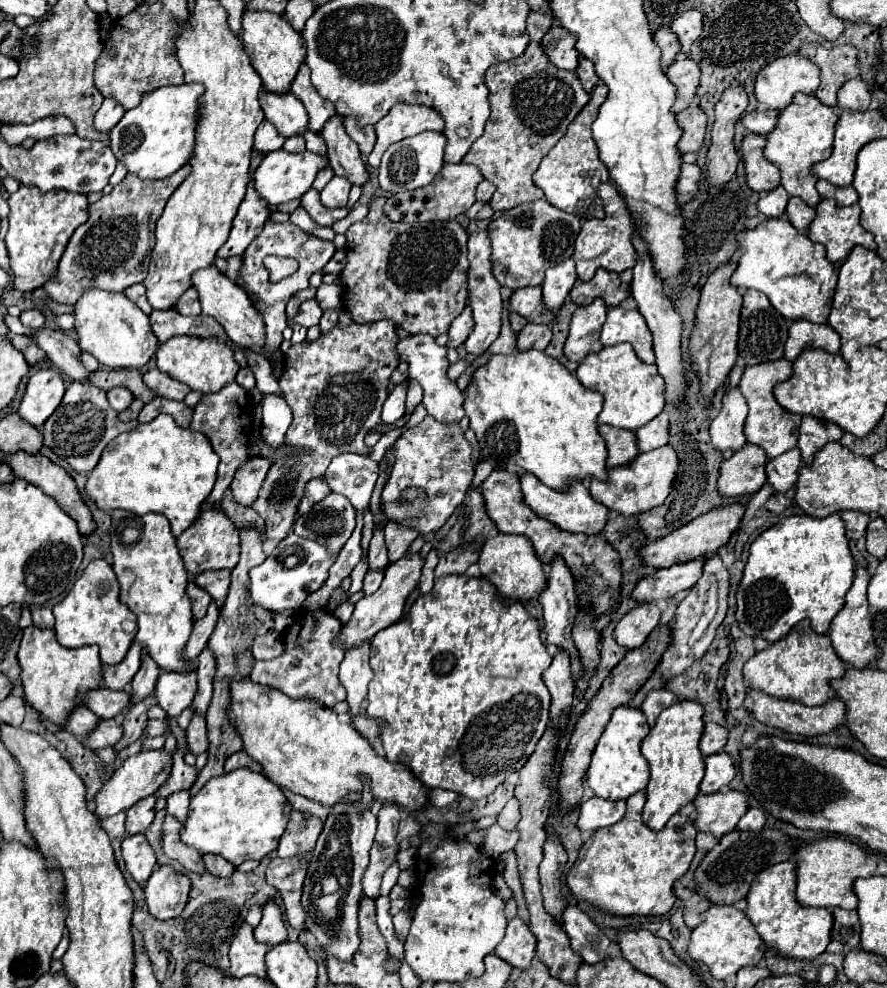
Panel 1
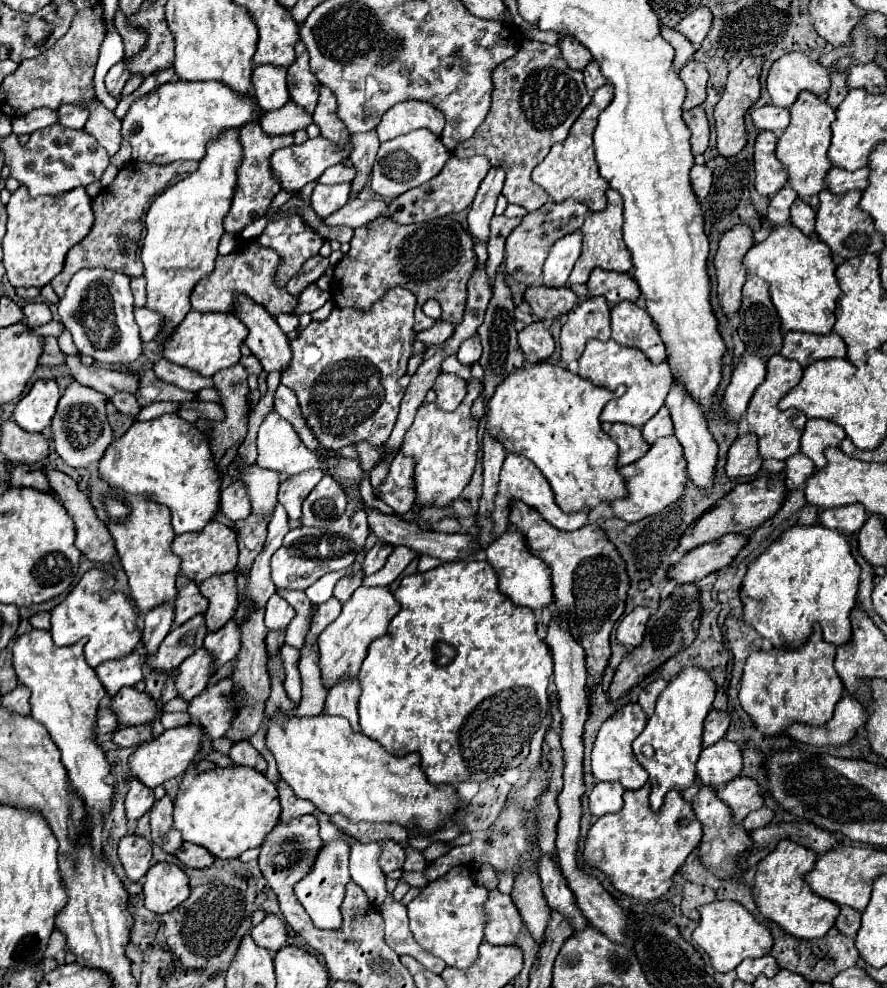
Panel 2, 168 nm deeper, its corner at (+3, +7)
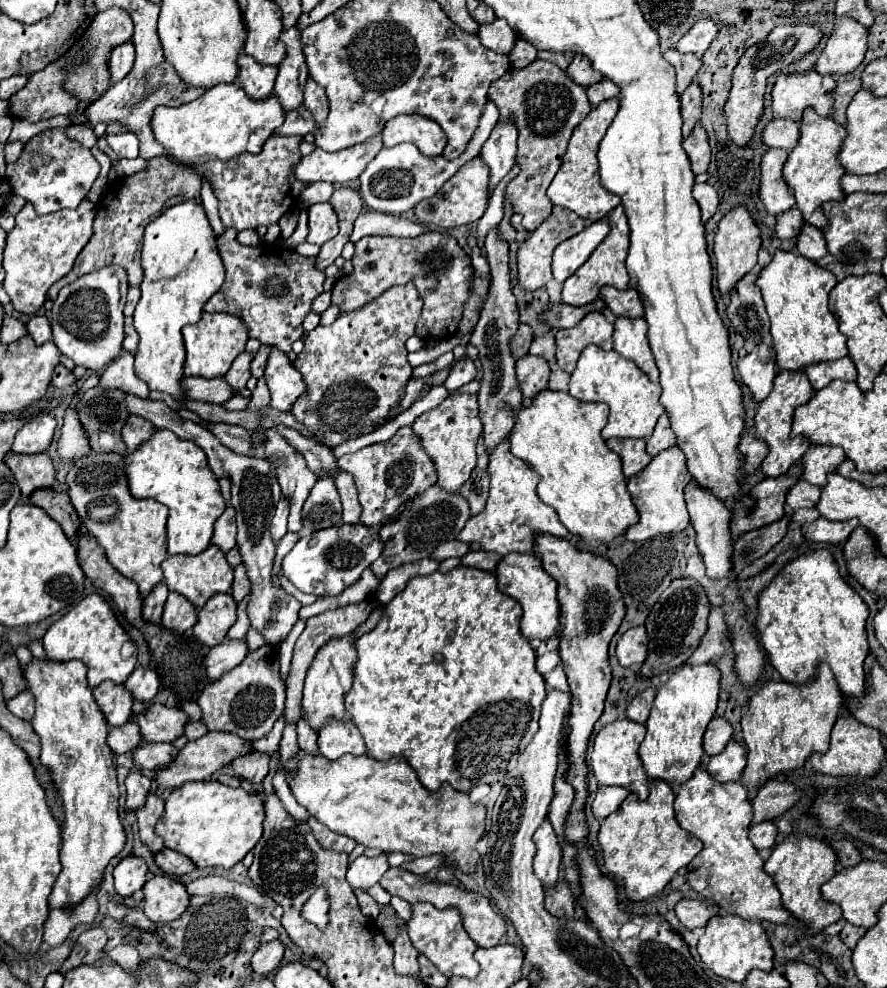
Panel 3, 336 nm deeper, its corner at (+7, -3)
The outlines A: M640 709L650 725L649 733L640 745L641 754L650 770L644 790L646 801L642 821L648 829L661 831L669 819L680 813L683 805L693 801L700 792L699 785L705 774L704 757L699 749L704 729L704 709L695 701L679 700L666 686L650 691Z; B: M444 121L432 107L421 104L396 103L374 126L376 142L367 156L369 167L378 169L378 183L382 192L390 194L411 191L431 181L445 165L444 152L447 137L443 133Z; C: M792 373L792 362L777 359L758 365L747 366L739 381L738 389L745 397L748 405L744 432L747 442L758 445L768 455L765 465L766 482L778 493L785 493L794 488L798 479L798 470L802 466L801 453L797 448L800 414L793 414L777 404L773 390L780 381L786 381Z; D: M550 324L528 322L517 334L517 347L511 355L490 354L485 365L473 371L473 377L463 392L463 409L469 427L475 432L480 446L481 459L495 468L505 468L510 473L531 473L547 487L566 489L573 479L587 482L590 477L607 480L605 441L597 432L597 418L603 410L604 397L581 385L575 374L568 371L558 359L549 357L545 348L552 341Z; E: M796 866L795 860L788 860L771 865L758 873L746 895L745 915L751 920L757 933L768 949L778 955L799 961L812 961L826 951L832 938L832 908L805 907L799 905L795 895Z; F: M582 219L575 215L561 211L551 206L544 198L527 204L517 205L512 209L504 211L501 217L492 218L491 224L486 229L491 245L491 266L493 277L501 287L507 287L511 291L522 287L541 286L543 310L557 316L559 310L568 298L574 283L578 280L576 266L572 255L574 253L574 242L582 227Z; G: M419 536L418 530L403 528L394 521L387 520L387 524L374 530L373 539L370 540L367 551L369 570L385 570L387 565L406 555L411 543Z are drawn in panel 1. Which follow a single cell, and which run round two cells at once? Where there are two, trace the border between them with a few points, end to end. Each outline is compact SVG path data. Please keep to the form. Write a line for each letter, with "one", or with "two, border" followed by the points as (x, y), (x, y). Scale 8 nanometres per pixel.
A: two, border (680, 700), (665, 708), (655, 720), (652, 728)
B: two, border (442, 132), (422, 130), (394, 142), (382, 154), (378, 168)
C: two, border (796, 446), (781, 452), (773, 458), (768, 458)
D: two, border (517, 350), (532, 347), (544, 350)
E: one
F: two, border (571, 258), (566, 258), (552, 265), (544, 273), (540, 285)
G: two, border (382, 526), (383, 539), (390, 563)

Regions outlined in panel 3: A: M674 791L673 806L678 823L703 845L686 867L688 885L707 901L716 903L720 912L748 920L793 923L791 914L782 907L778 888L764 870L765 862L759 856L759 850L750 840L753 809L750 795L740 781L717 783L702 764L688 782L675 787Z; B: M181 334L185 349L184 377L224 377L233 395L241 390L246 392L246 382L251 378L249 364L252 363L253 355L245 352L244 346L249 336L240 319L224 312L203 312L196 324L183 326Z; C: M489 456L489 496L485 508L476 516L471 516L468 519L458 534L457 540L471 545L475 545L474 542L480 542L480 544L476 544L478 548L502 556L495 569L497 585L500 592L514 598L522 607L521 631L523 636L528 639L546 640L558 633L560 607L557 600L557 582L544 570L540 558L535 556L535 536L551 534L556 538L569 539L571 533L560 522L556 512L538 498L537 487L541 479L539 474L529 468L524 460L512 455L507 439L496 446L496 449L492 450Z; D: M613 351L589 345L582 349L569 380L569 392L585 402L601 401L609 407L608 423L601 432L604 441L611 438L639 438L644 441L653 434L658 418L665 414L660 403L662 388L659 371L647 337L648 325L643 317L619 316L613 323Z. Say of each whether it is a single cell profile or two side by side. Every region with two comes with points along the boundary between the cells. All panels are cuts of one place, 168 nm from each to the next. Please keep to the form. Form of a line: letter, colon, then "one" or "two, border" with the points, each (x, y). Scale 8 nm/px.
A: one
B: two, border (244, 352), (233, 361), (224, 376)
C: two, border (534, 553), (511, 551), (502, 556)
D: two, border (613, 351), (633, 361), (652, 381), (658, 383)

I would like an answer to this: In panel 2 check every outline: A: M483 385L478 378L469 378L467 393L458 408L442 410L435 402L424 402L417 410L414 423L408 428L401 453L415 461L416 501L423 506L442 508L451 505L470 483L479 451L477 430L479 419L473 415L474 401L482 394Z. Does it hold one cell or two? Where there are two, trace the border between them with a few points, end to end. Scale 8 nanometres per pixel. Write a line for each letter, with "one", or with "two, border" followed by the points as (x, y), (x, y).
A: one

